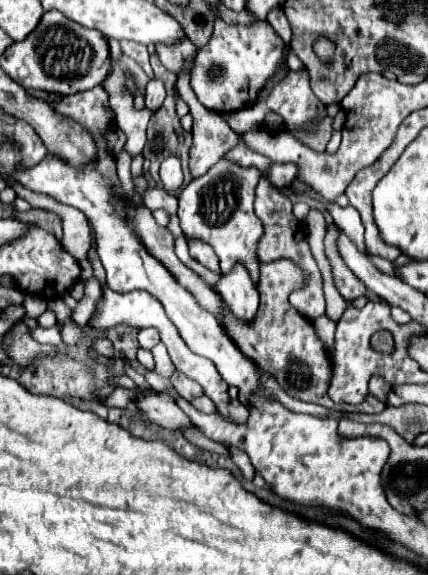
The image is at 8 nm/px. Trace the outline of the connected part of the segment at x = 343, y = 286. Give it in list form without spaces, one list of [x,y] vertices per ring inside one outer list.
[[[331,223],[327,227],[327,235],[325,235],[325,255],[327,255],[329,263],[331,263],[337,291],[343,295],[343,299],[347,303],[351,303],[357,297],[365,295],[367,293],[367,287],[351,273],[351,269],[347,269],[347,265],[343,265],[343,259],[337,253],[337,243],[335,243],[337,241],[337,235],[339,235],[339,229],[337,229],[337,225]]]

